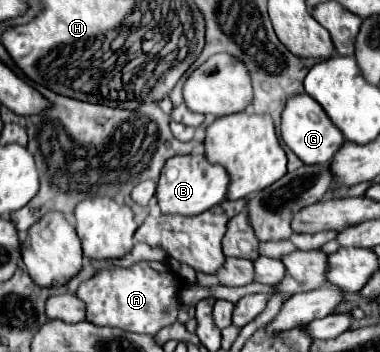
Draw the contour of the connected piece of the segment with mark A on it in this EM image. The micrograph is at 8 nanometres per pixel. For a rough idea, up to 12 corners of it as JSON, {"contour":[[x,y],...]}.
{"contour":[[167,262],[103,268],[77,288],[85,320],[157,334],[183,280]]}

